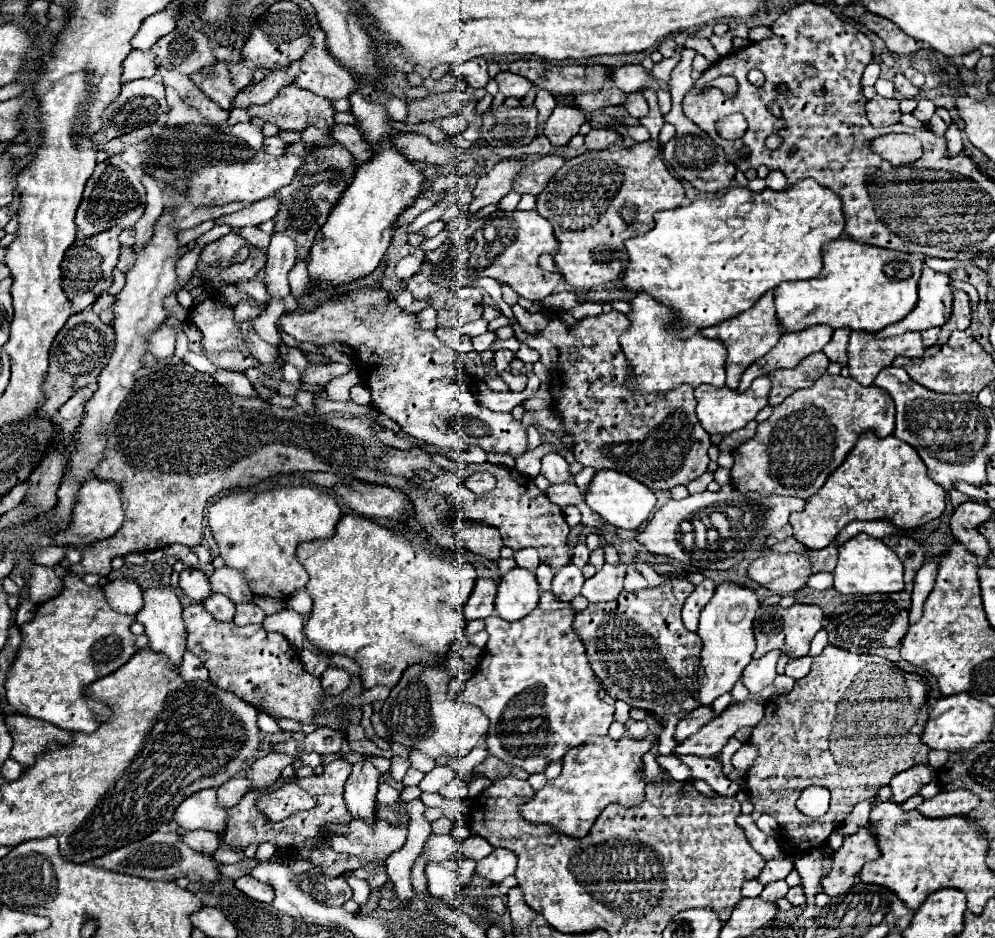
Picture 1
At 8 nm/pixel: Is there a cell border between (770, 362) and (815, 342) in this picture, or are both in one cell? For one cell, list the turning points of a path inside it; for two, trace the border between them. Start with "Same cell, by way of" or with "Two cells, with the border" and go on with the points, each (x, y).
Same cell, by way of (807, 345)

